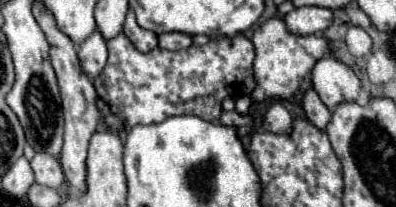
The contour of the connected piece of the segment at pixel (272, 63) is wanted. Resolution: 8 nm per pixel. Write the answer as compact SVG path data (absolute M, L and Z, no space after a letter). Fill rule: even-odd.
M280 16L270 18L264 24L260 24L252 36L252 44L256 48L256 58L254 58L256 88L252 92L252 102L256 102L256 104L270 100L270 98L300 102L304 90L312 86L310 74L312 74L314 64L320 58L334 54L334 48L328 38L324 38L324 36L294 36L286 30L284 20Z

